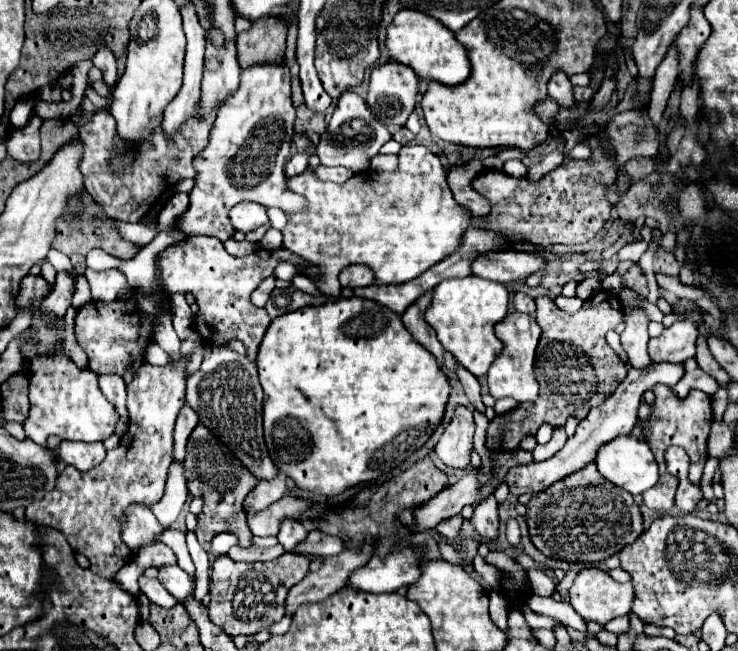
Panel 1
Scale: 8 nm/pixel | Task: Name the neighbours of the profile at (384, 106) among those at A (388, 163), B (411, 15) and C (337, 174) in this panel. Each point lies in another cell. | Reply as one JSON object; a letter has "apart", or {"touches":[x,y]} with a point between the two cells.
{"A":"apart","B":{"touches":[408,66]},"C":"apart"}

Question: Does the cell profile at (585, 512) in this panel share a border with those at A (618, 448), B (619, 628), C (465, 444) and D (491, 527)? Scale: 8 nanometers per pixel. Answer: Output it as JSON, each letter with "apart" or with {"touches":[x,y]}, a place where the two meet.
{"A":{"touches":[612,481]},"B":"apart","C":"apart","D":"apart"}

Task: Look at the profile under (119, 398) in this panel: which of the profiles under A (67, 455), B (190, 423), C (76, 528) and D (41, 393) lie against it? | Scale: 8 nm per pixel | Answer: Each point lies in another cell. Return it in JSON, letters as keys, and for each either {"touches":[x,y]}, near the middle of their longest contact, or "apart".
{"A":"apart","B":"apart","C":{"touches":[126,403]},"D":{"touches":[107,398]}}

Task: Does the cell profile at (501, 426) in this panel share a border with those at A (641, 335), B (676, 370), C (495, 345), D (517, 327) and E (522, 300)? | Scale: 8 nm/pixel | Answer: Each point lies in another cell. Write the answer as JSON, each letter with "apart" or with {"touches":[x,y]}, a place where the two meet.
{"A":{"touches":[623,311]},"B":{"touches":[609,396]},"C":"apart","D":{"touches":[535,362]},"E":{"touches":[535,305]}}

